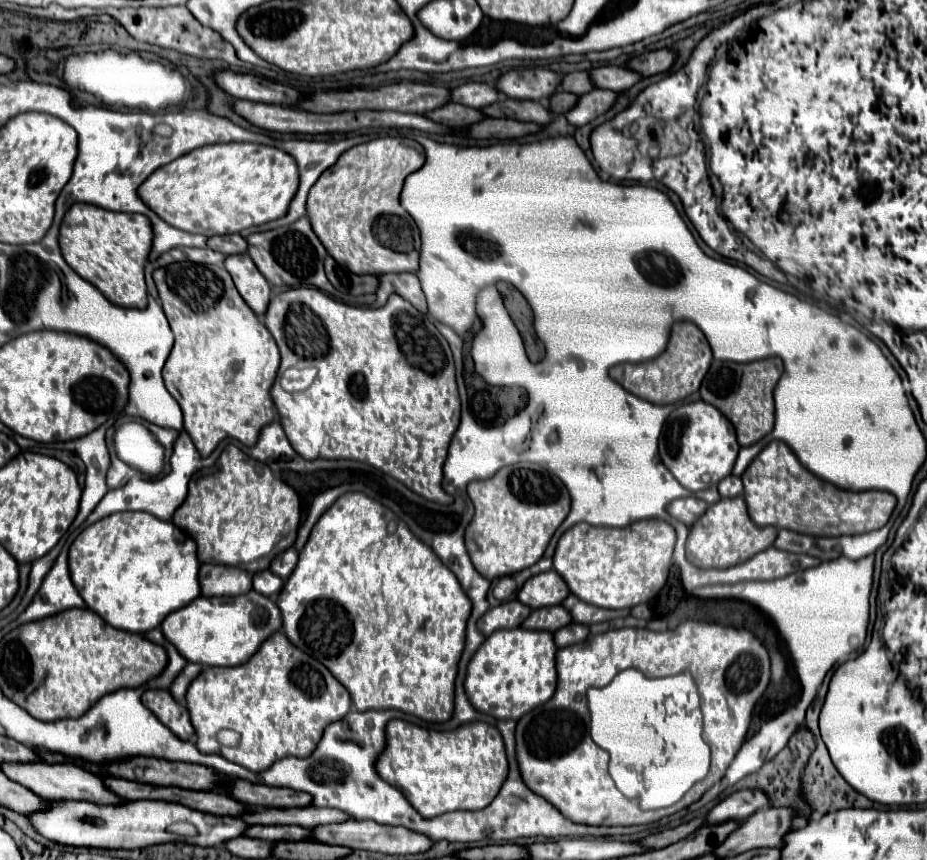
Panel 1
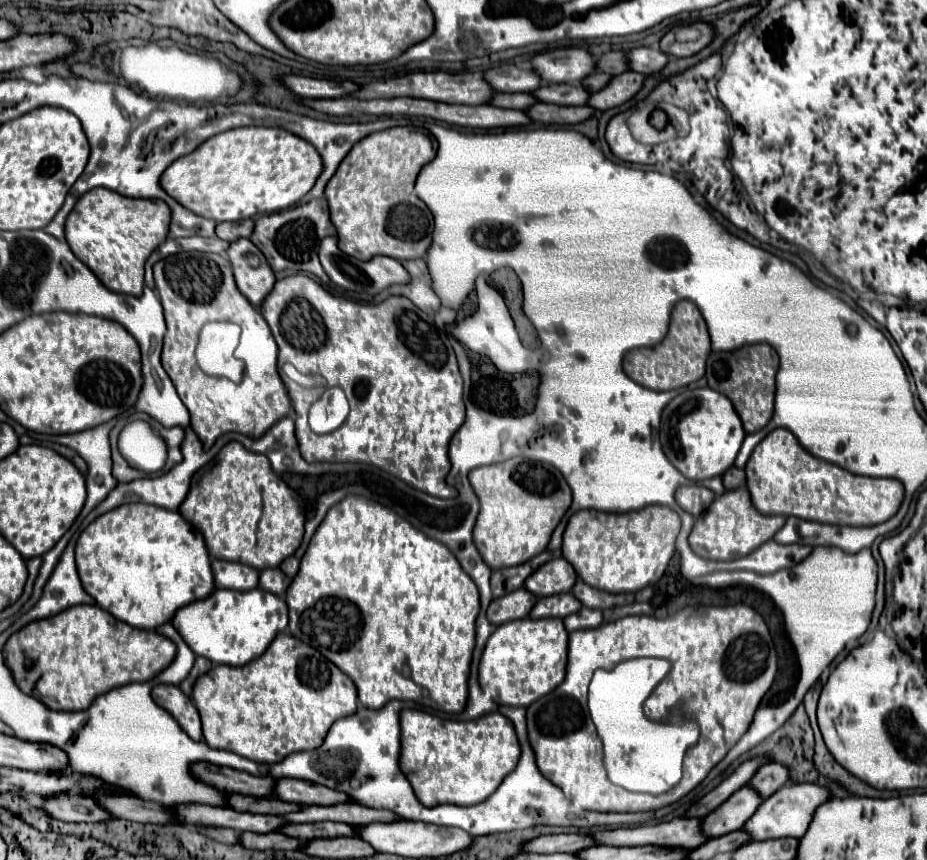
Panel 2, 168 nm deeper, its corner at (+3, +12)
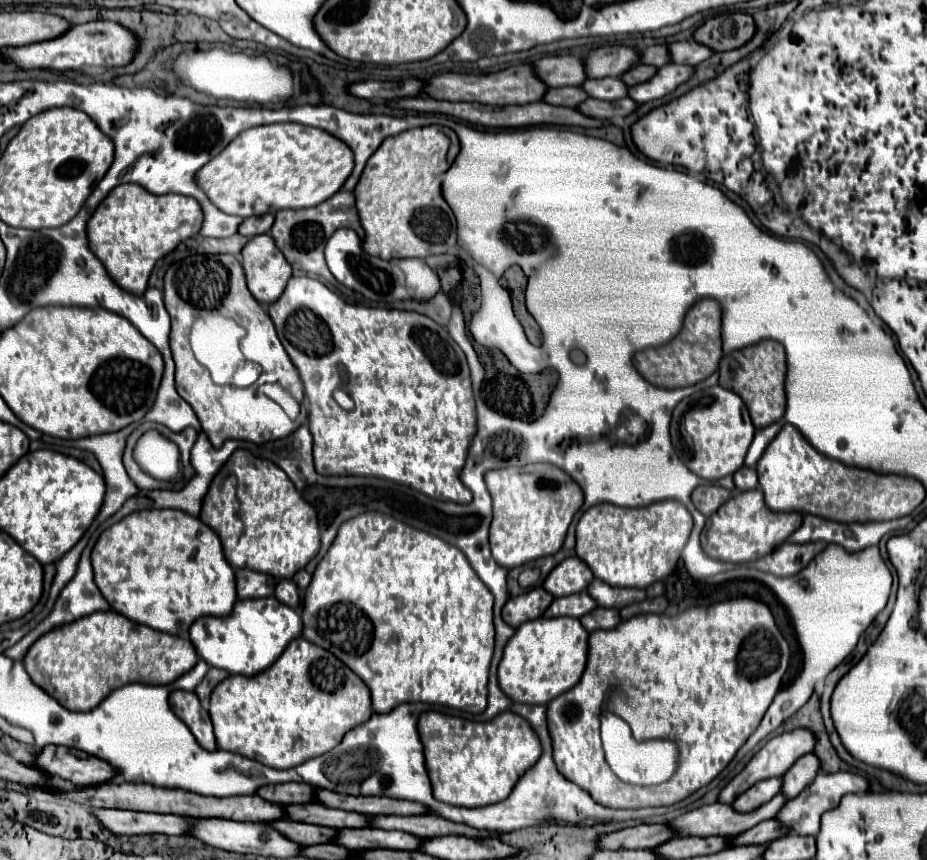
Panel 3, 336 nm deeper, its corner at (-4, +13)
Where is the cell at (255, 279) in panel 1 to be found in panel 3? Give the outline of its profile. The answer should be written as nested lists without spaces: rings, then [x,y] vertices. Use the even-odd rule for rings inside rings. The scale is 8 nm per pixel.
[[[263,234],[263,236],[253,236],[241,250],[241,256],[243,256],[243,270],[245,270],[245,276],[247,276],[247,286],[249,286],[249,292],[253,294],[253,298],[261,304],[271,304],[275,302],[281,292],[285,290],[285,284],[287,280],[291,278],[291,266],[289,262],[283,258],[283,254],[275,248],[275,242],[269,234]]]

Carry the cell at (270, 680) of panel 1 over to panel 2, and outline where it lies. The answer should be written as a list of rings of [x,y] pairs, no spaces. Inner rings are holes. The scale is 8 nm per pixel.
[[[278,633],[268,651],[248,665],[216,665],[194,685],[204,741],[270,765],[290,753],[318,749],[334,721],[356,713],[356,703],[354,681],[320,651],[288,633]]]

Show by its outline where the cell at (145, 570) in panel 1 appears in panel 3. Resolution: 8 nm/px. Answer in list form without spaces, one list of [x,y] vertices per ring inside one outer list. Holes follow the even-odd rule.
[[[139,510],[109,526],[91,550],[95,584],[109,606],[133,622],[163,630],[167,634],[189,636],[189,626],[201,616],[227,616],[235,604],[235,574],[223,556],[219,536],[199,518],[183,510]]]

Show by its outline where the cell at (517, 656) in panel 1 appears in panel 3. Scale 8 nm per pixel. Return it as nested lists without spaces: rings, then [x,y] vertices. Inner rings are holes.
[[[537,618],[523,622],[515,634],[509,638],[503,650],[503,658],[497,666],[497,678],[499,678],[499,688],[509,696],[513,702],[523,702],[523,704],[547,704],[555,696],[567,692],[573,688],[585,668],[587,662],[587,636],[589,632],[583,630],[581,622],[575,618]]]

